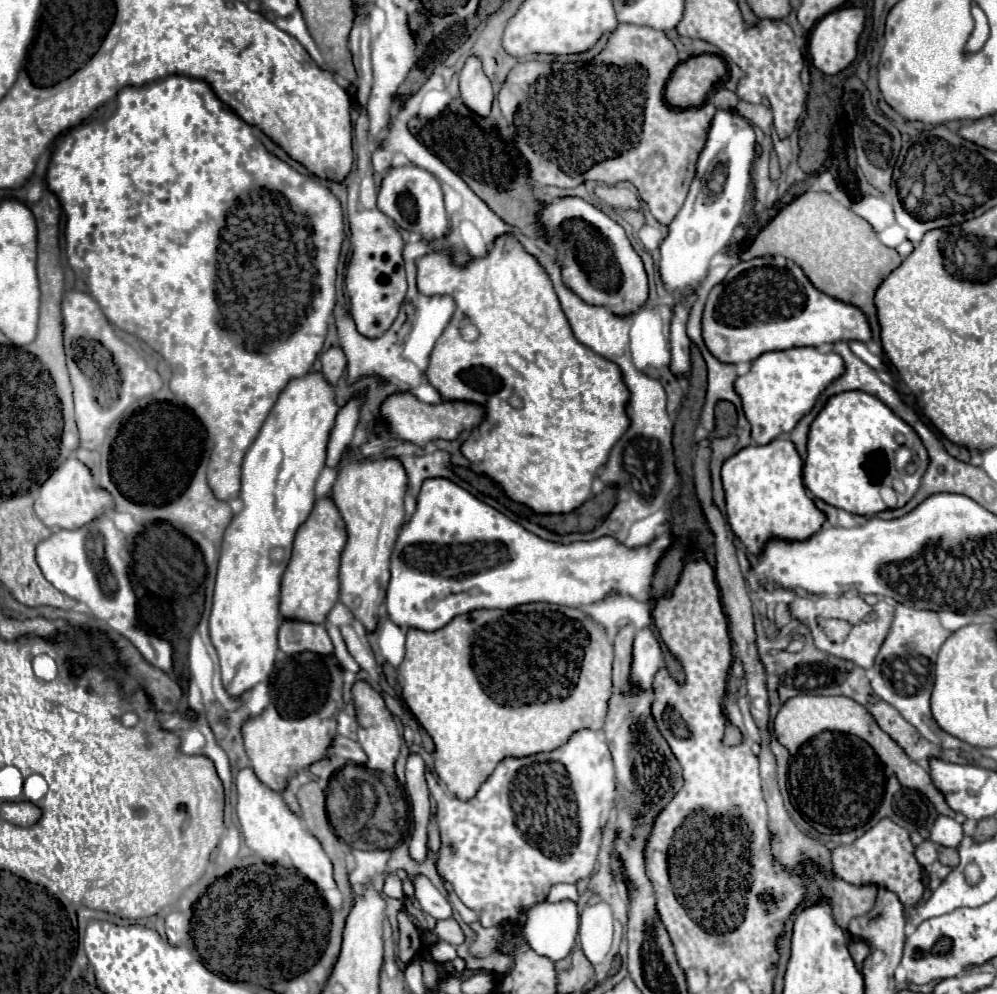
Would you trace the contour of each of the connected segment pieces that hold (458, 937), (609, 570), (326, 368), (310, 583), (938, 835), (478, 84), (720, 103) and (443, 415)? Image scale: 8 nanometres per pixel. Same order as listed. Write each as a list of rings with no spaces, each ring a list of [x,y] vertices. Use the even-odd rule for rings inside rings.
[[[454,918],[440,920],[440,922],[436,924],[436,930],[434,930],[434,932],[436,932],[436,936],[438,936],[440,940],[450,942],[450,944],[454,944],[454,946],[458,946],[458,944],[462,944],[462,942],[466,940],[462,928],[458,926],[458,922],[456,922]]]
[[[432,478],[422,484],[416,512],[412,520],[402,526],[392,550],[392,578],[386,592],[386,608],[390,620],[400,628],[432,632],[446,626],[454,616],[478,608],[514,608],[528,602],[548,602],[576,608],[602,600],[610,590],[630,594],[638,600],[648,600],[654,568],[670,544],[670,532],[654,538],[642,548],[626,548],[610,536],[602,536],[592,542],[574,542],[568,546],[546,542],[450,480]]]
[[[334,346],[334,348],[330,348],[328,352],[324,352],[324,354],[320,356],[320,362],[322,362],[322,374],[324,374],[324,378],[326,378],[332,386],[336,386],[338,380],[340,380],[340,376],[344,374],[346,356],[342,354],[342,350],[340,350],[338,346]]]
[[[318,500],[308,520],[298,528],[294,538],[292,558],[282,576],[280,588],[280,616],[298,618],[298,622],[318,622],[324,624],[326,616],[338,602],[338,568],[340,568],[340,552],[346,544],[344,522],[332,500]]]
[[[940,816],[930,832],[930,840],[934,844],[946,846],[946,848],[958,848],[958,844],[962,842],[964,832],[962,832],[962,824],[956,822],[954,818],[948,816]]]
[[[470,56],[460,72],[460,96],[462,96],[462,102],[464,106],[486,118],[490,116],[490,110],[492,110],[492,84],[490,80],[486,78],[486,74],[482,72],[482,66],[480,66],[480,60]]]
[[[725,87],[718,89],[710,98],[715,107],[720,109],[733,110],[735,109],[739,99],[736,93],[728,90]]]
[[[406,392],[406,394],[390,396],[382,404],[382,416],[388,424],[388,430],[396,436],[396,440],[424,446],[438,438],[454,440],[462,430],[470,430],[478,426],[480,420],[484,418],[484,408],[478,404],[470,404],[470,402],[440,402],[438,406],[430,406],[430,404],[420,402],[414,394]]]

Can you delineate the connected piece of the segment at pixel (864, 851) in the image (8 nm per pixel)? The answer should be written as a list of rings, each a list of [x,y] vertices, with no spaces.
[[[884,818],[874,828],[870,828],[862,838],[848,846],[838,846],[832,852],[834,874],[854,886],[886,886],[886,890],[894,890],[898,900],[908,908],[922,900],[924,896],[924,878],[926,870],[914,856],[914,844],[910,840],[910,832],[902,826]]]

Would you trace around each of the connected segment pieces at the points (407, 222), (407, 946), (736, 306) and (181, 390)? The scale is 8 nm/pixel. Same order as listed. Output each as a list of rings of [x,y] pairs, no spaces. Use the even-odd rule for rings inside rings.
[[[410,164],[410,166],[388,170],[378,194],[378,208],[386,216],[390,216],[400,228],[416,230],[426,242],[432,242],[436,238],[446,238],[450,234],[450,222],[444,208],[442,186],[434,174],[418,166]]]
[[[402,910],[400,914],[400,958],[404,958],[404,962],[410,962],[416,952],[420,950],[422,942],[420,942],[420,930],[412,928],[408,914]]]
[[[762,256],[736,264],[708,294],[702,314],[702,338],[720,362],[752,362],[762,352],[798,346],[828,346],[838,340],[870,340],[866,316],[850,304],[816,290],[788,258]]]
[[[168,76],[162,82],[152,82],[142,88],[124,88],[118,94],[118,110],[110,120],[106,120],[104,124],[94,124],[94,122],[80,124],[64,136],[64,140],[60,142],[60,146],[56,148],[50,160],[46,182],[48,188],[58,196],[62,210],[68,216],[66,254],[68,254],[70,268],[88,286],[90,294],[96,298],[106,318],[114,326],[144,340],[172,366],[170,390],[178,396],[182,404],[190,406],[190,410],[206,428],[210,442],[214,444],[214,447],[210,448],[208,472],[206,472],[208,484],[218,500],[236,498],[240,490],[240,466],[244,454],[254,442],[254,438],[258,436],[270,408],[274,406],[280,392],[288,386],[290,380],[298,376],[306,376],[310,372],[316,356],[322,350],[328,320],[336,306],[336,276],[338,276],[336,268],[340,262],[342,242],[346,238],[344,214],[340,202],[318,180],[300,174],[294,168],[290,168],[286,162],[280,162],[278,158],[270,156],[266,148],[252,136],[252,126],[248,126],[226,104],[222,104],[204,80],[194,80],[186,76]],[[234,210],[242,210],[242,218],[238,218],[238,222],[234,222],[234,230],[230,230],[230,214],[234,214]],[[282,256],[294,256],[294,262],[286,262],[286,266],[282,266]]]

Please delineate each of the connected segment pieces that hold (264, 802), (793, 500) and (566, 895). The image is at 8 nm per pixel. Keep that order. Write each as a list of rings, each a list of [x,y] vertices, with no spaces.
[[[244,768],[236,776],[236,790],[238,790],[238,820],[242,826],[244,840],[250,850],[254,850],[260,858],[270,858],[270,860],[280,860],[284,854],[288,854],[294,862],[294,866],[302,872],[302,876],[310,876],[310,880],[320,888],[334,888],[334,876],[332,876],[332,862],[324,854],[322,846],[314,836],[310,836],[302,828],[302,820],[288,810],[288,806],[282,800],[282,794],[266,788],[252,768]]]
[[[772,440],[766,446],[748,446],[730,456],[722,466],[722,484],[726,494],[726,518],[734,536],[746,546],[748,554],[760,558],[766,542],[778,538],[786,542],[804,542],[826,522],[824,514],[806,496],[802,482],[802,458],[790,440]]]
[[[556,884],[548,896],[550,902],[562,902],[562,900],[572,900],[578,902],[578,890],[574,884]]]

